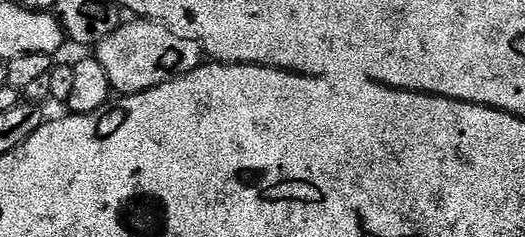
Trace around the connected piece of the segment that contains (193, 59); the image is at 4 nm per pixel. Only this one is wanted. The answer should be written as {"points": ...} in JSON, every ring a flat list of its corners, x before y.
{"points":[[132,18,129,21,129,24,128,21,121,23,114,34,102,38,102,42,94,48,94,58,102,62,102,70,106,70,106,78,110,78,113,93,133,96,200,67,202,49,198,42,182,38,154,20]]}

